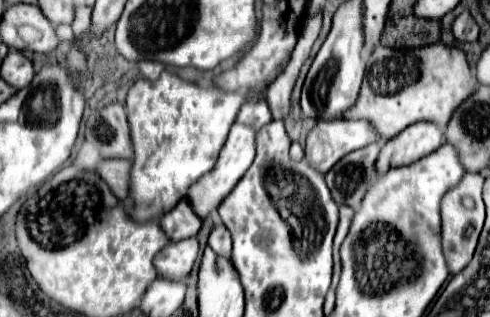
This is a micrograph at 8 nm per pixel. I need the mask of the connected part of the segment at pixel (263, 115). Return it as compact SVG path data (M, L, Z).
M254 99L254 101L246 101L236 117L240 123L246 123L246 125L252 125L256 129L268 125L274 117L272 117L272 111L266 103L266 99Z

